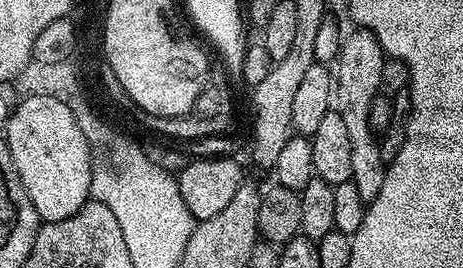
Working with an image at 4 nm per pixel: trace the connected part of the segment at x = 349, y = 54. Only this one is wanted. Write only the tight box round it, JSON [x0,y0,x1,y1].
[335,30,387,206]

